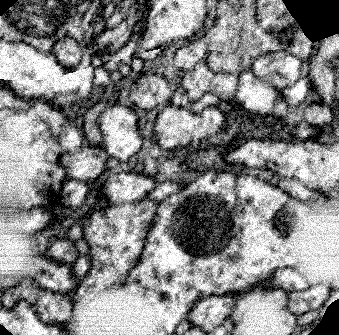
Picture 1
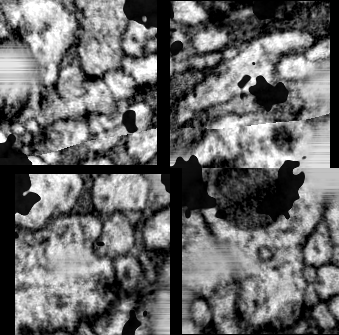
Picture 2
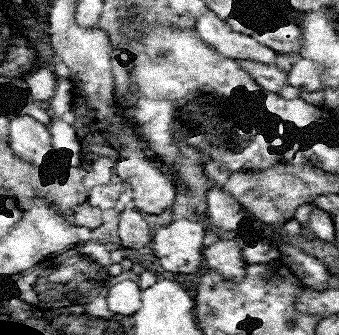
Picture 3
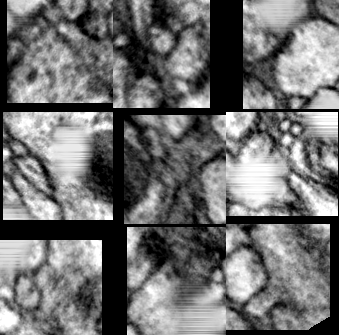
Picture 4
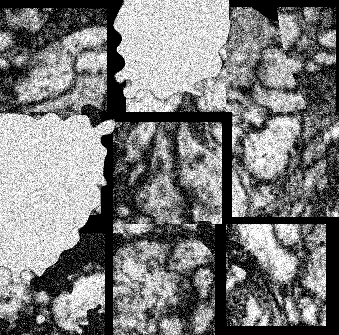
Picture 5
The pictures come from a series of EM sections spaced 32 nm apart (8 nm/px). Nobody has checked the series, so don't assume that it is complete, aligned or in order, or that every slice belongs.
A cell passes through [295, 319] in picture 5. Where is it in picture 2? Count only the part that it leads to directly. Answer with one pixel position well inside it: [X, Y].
[49, 29]

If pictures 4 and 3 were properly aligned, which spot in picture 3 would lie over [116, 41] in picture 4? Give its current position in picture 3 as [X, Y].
[294, 224]

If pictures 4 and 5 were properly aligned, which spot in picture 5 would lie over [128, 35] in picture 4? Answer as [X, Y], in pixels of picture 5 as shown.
[117, 211]

